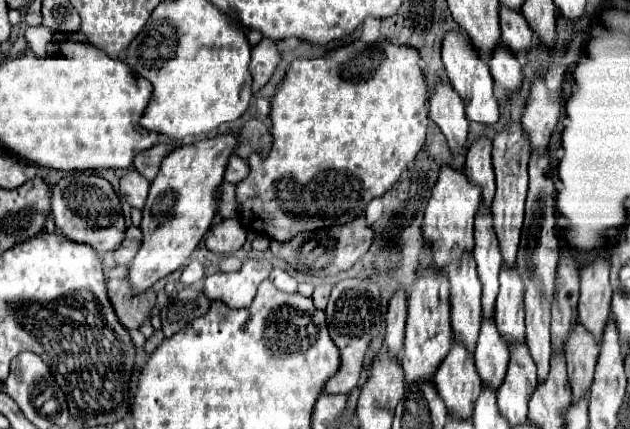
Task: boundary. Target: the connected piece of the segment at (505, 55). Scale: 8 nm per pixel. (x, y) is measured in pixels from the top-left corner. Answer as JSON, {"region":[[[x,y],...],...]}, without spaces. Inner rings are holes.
{"region":[[[502,41],[492,51],[492,57],[488,57],[488,67],[496,85],[508,91],[516,91],[522,85],[522,67]]]}

